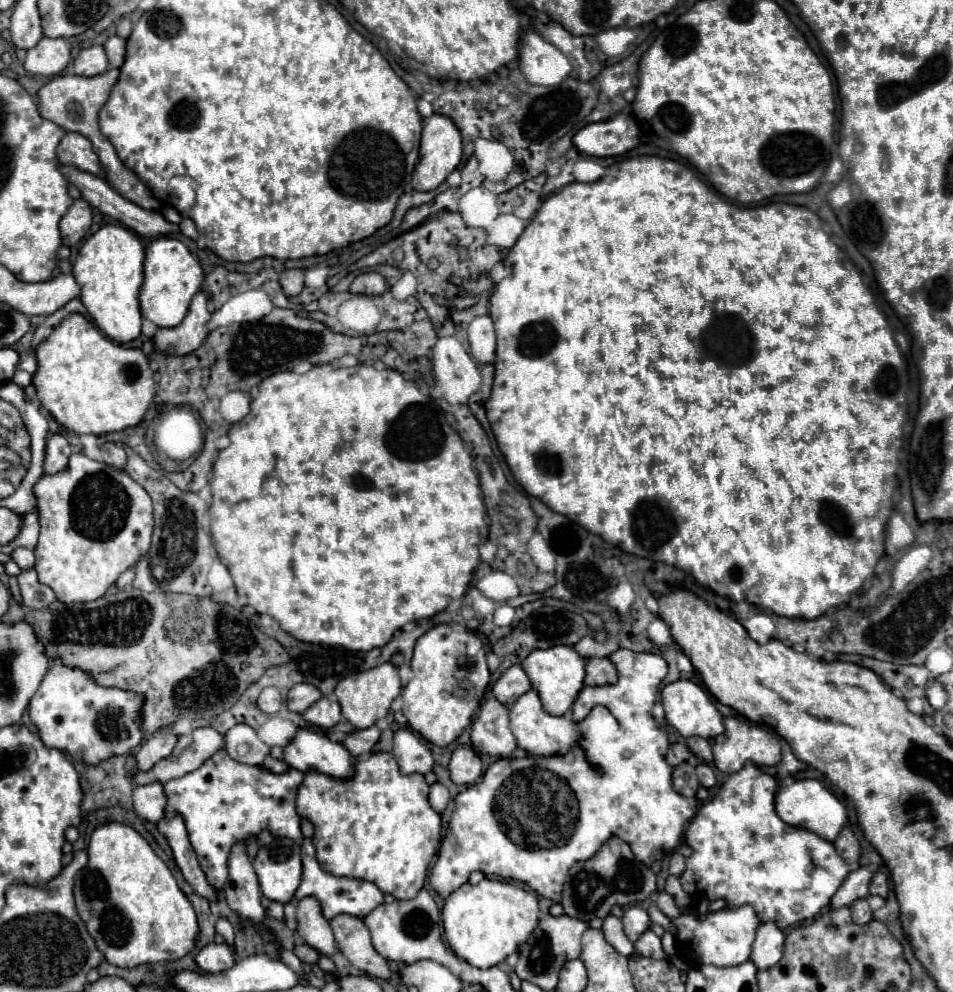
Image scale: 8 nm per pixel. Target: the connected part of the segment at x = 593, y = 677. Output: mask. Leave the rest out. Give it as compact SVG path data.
M587 659L585 685L607 685L617 681L617 671L609 659Z

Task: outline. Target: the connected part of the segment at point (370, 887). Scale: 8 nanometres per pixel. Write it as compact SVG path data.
M305 839L303 845L301 845L301 859L303 859L303 879L301 879L301 885L295 893L297 899L301 897L307 897L307 895L313 895L321 901L323 905L323 915L327 919L339 915L339 913L349 913L349 915L355 915L355 917L365 917L369 915L377 905L383 903L383 893L369 881L363 881L363 879L349 879L349 877L333 877L329 873L325 873L317 859L315 859L315 847L311 843L311 839Z

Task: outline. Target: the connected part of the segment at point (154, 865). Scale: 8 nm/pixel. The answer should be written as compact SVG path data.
M123 823L97 827L87 853L89 863L75 879L77 913L109 963L133 969L143 963L177 961L195 949L199 923L193 905L137 831Z

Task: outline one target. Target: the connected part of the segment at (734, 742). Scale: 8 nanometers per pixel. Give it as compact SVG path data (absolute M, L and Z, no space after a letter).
M723 717L723 725L725 725L725 731L713 739L713 763L719 771L723 773L741 771L747 761L753 761L755 765L761 765L761 767L777 765L781 761L779 741L765 727L751 723L743 717Z

